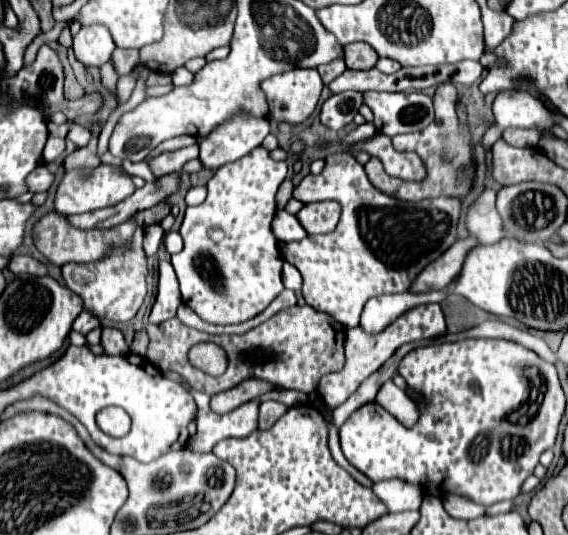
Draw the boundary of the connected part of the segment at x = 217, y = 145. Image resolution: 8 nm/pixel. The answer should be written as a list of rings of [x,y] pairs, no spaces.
[[[234,116],[228,124],[224,124],[224,128],[208,134],[200,144],[200,162],[206,170],[216,172],[224,164],[250,154],[268,134],[270,126],[266,118],[254,120],[252,116]]]

